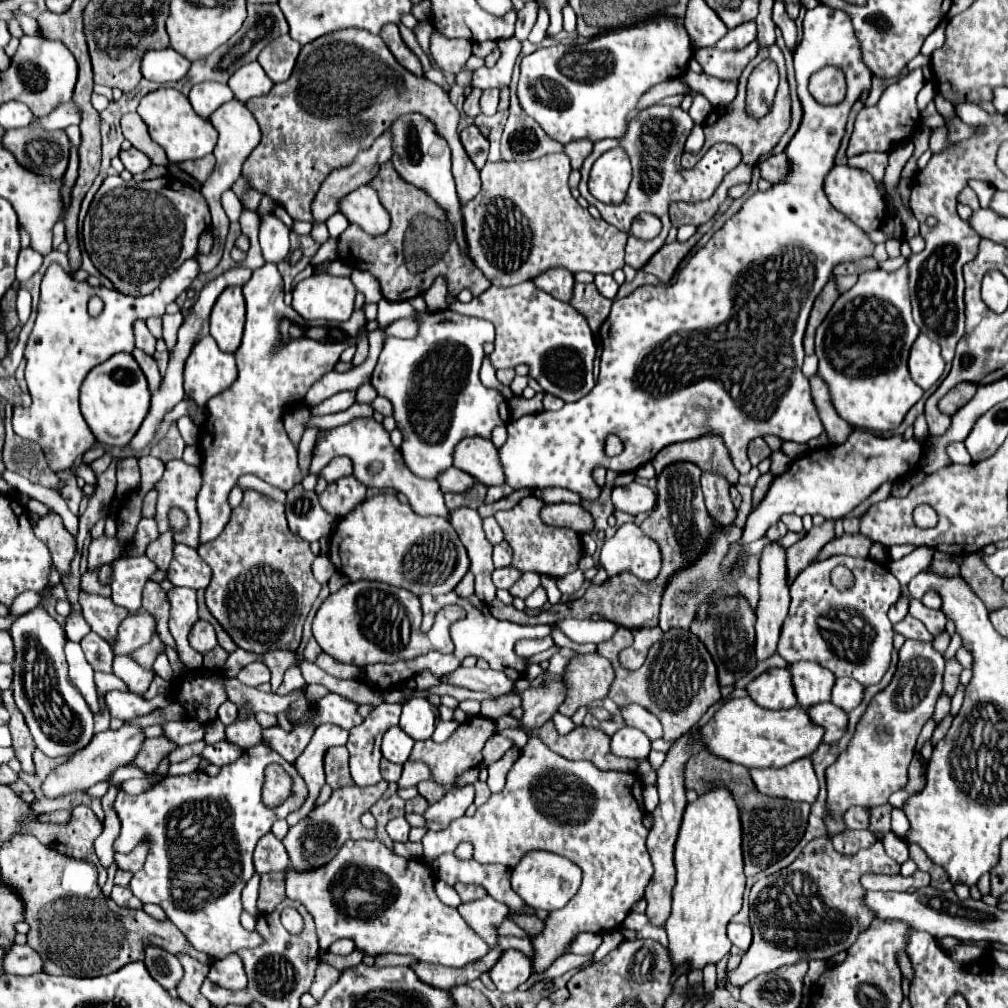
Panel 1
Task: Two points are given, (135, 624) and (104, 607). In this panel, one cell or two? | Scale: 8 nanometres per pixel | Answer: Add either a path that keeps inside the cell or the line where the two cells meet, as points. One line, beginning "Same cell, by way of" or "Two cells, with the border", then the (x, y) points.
Two cells, with the border (110, 642), (114, 640), (114, 636), (117, 636), (117, 631), (118, 628), (121, 626), (121, 623), (131, 613)

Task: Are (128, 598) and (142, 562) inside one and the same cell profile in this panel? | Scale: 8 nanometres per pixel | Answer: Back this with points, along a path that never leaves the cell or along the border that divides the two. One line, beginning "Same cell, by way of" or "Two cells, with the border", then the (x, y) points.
Same cell, by way of (131, 597)

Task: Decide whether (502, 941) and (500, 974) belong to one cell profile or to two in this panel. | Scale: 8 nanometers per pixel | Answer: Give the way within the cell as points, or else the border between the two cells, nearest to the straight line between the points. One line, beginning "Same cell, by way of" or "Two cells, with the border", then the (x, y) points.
Two cells, with the border (504, 952), (508, 950), (520, 951), (520, 954), (526, 955), (526, 958), (530, 959), (530, 964), (533, 965)

